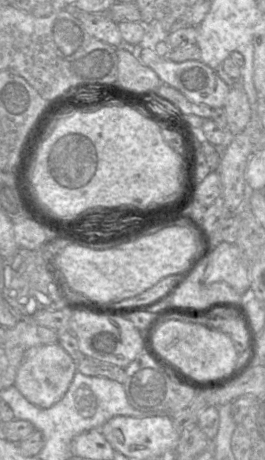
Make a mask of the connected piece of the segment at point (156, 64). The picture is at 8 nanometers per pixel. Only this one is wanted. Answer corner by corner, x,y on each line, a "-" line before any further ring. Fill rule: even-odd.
146,42
140,47
141,62
151,68
160,78
162,83
180,91
190,101
204,104
212,109
223,108
230,92
230,87
220,78
218,73
202,61
173,62
161,58
154,50
152,42

